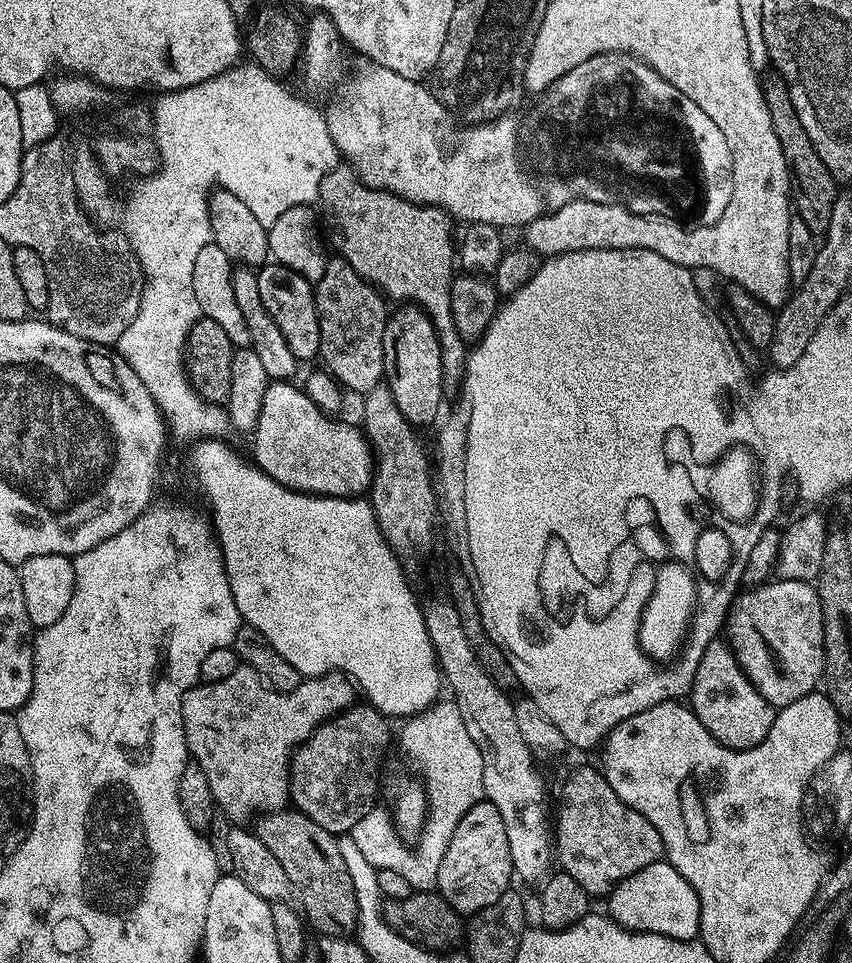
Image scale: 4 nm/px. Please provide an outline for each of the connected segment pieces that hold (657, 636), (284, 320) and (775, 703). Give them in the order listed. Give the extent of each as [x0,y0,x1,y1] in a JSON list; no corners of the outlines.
[[638,564,706,673],[256,262,322,361],[726,578,824,710]]

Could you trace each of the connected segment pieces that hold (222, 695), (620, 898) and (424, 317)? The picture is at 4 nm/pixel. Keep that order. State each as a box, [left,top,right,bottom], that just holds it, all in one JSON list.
[[182,666,358,826],[607,859,700,941],[384,302,446,426]]

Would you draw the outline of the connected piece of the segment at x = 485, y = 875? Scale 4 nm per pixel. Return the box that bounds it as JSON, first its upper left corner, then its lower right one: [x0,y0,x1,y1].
[436,798,514,914]

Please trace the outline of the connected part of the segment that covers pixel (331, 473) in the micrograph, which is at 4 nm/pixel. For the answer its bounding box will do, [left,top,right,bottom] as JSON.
[254,382,374,498]

